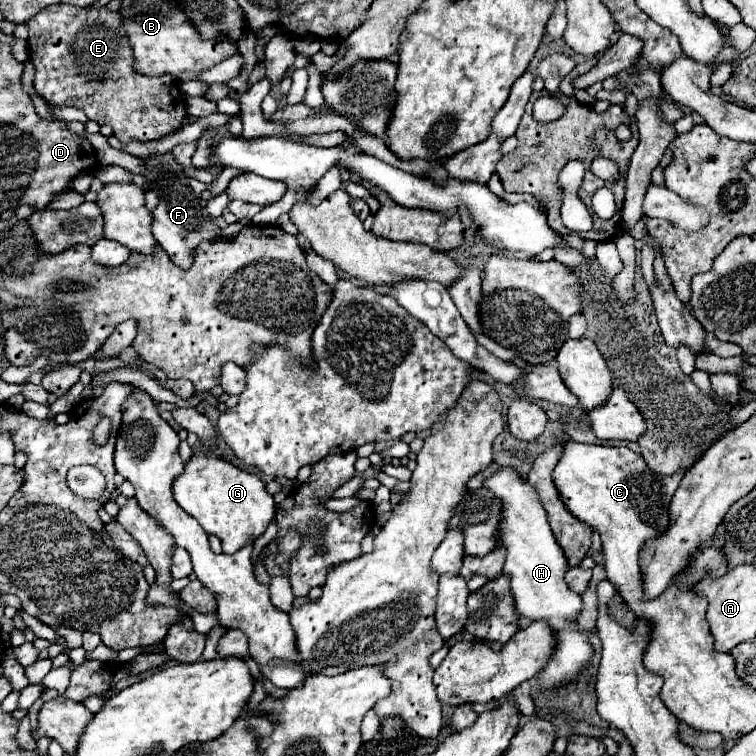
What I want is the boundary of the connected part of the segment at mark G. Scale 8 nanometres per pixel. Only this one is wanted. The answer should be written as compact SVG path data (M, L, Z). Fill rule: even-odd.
M194 452L182 474L174 478L172 494L184 512L194 516L208 534L220 538L226 554L234 554L250 538L258 538L276 514L274 498L266 492L264 482L258 476L234 466L224 458L206 456L202 452Z

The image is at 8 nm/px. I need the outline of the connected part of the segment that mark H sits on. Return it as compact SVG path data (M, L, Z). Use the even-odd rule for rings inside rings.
M500 466L482 484L500 500L502 518L498 524L496 542L506 550L502 572L510 576L510 592L514 598L516 614L528 620L544 620L552 628L556 638L554 652L540 672L538 684L546 690L558 688L562 682L572 682L574 678L578 678L592 660L594 646L590 644L590 638L596 634L596 630L582 630L578 626L582 598L572 592L564 580L570 566L550 530L546 510L542 508L542 502L538 502L538 490L530 486L528 480L512 466Z

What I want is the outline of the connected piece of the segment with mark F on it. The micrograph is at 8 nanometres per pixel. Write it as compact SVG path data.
M170 152L158 154L158 156L152 154L144 158L144 164L146 164L144 176L150 184L154 184L148 190L158 192L160 196L158 206L152 212L152 234L158 240L158 244L166 250L166 254L174 260L174 264L178 264L180 268L188 268L192 262L192 250L202 240L212 240L222 234L222 230L202 214L200 194L206 190L206 186L196 178L186 176L184 168L174 160Z

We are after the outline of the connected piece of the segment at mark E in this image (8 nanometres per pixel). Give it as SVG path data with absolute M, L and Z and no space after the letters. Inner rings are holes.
M54 4L32 16L26 22L26 26L30 30L30 62L36 70L34 88L50 104L84 110L90 120L96 120L98 124L108 124L122 144L126 144L130 138L138 138L140 142L158 140L176 132L182 126L186 118L186 104L178 90L178 80L168 74L142 76L134 70L133 52L128 46L122 28L122 18L118 12L110 12L108 8L80 8L70 4Z

